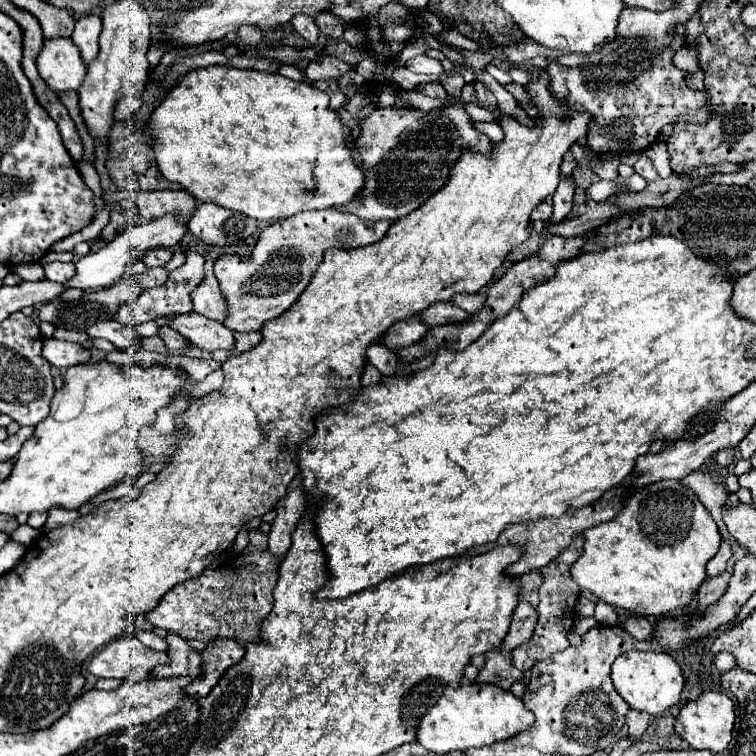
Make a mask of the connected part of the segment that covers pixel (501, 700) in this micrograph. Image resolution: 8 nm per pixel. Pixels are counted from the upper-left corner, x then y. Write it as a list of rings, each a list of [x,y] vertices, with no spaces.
[[[461,684],[459,688],[445,690],[437,704],[421,718],[417,742],[435,754],[447,754],[451,750],[465,752],[467,748],[491,746],[493,742],[507,740],[531,726],[533,714],[513,692],[495,684]]]

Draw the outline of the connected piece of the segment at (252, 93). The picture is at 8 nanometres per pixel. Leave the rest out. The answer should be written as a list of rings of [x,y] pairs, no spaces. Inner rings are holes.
[[[207,66],[207,68],[195,68],[191,72],[187,72],[185,76],[181,76],[175,84],[175,88],[169,90],[169,94],[165,96],[163,104],[159,104],[153,114],[151,114],[151,122],[147,124],[147,128],[143,130],[143,136],[147,138],[157,166],[161,170],[161,174],[171,180],[177,182],[183,190],[187,190],[195,200],[199,202],[213,202],[217,206],[223,206],[227,210],[237,210],[243,212],[255,220],[261,222],[277,222],[281,218],[293,216],[297,212],[303,210],[323,210],[323,208],[331,208],[331,206],[341,206],[347,204],[355,194],[359,194],[359,190],[363,188],[363,168],[361,164],[353,158],[351,152],[351,144],[347,142],[347,128],[341,124],[339,116],[329,108],[329,96],[321,90],[317,90],[313,84],[305,84],[305,82],[295,82],[289,80],[285,76],[273,74],[273,72],[261,72],[261,70],[241,70],[241,68],[233,68],[233,66]]]

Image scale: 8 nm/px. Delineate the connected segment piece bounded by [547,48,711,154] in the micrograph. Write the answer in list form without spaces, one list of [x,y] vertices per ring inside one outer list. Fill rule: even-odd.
[[[667,48],[663,54],[657,54],[651,62],[651,68],[631,80],[629,84],[611,84],[599,92],[593,92],[587,86],[589,76],[595,76],[595,70],[585,68],[567,68],[557,62],[547,66],[551,74],[551,90],[555,90],[557,98],[567,98],[567,104],[577,112],[591,112],[591,122],[587,130],[587,146],[595,154],[615,152],[615,154],[629,154],[629,152],[643,152],[649,148],[661,128],[665,124],[673,124],[679,120],[691,124],[707,124],[711,114],[709,92],[707,90],[693,90],[687,86],[685,70],[673,64],[673,48]]]

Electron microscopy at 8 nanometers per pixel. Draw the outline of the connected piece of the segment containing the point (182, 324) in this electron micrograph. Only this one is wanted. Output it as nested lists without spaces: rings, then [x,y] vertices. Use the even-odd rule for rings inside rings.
[[[195,312],[171,316],[169,326],[175,328],[181,336],[185,336],[191,344],[195,344],[201,350],[215,352],[215,350],[233,350],[235,348],[233,330],[229,330],[227,326],[223,326],[217,320],[203,318]]]

